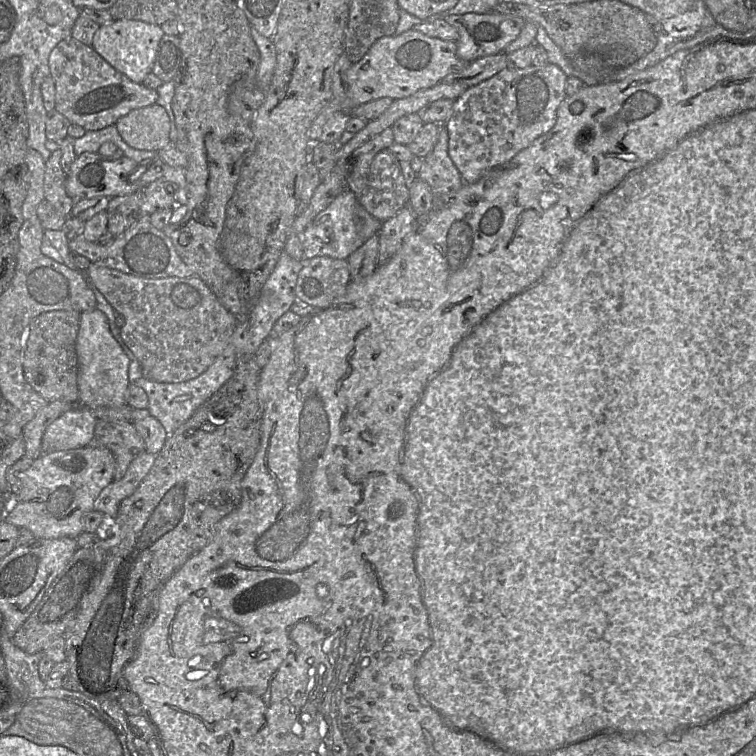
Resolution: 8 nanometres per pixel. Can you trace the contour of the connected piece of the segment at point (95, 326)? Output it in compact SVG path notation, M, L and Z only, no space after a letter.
M99 309L81 313L76 341L79 403L86 408L127 405L130 360L113 337L106 315Z

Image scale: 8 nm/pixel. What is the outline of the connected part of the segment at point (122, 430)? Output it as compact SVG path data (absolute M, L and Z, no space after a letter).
M98 419L94 443L108 449L113 454L114 480L120 480L130 463L145 451L145 443L131 422L109 422Z

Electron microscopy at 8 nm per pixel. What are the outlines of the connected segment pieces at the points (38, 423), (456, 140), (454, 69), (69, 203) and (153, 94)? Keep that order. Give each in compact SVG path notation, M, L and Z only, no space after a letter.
M51 401L36 416L29 421L22 431L25 443L25 456L31 459L37 458L41 451L41 441L46 428L66 411L80 404L63 401Z
M550 62L541 67L531 64L518 70L506 67L491 78L468 88L455 99L452 113L445 127L449 136L449 155L464 183L477 182L489 170L507 163L520 151L530 146L534 140L554 127L558 107L566 97L567 78L568 76L559 66Z
M414 29L403 32L400 35L384 36L378 39L363 56L363 58L353 64L347 72L348 91L345 100L332 100L322 110L322 112L315 118L308 130L309 144L313 145L319 142L318 139L322 134L323 127L329 117L337 111L353 111L359 105L380 99L390 98L392 100L402 99L408 97L419 90L427 89L437 85L442 81L454 81L450 76L462 72L467 64L460 59L456 54L456 43L451 41L441 40L437 37L425 36Z
M62 150L53 151L46 161L44 175L44 197L65 218L72 212L74 200L65 188L66 173L61 166Z
M72 37L61 40L49 56L50 75L55 82L55 109L71 124L86 131L113 125L131 110L156 102L158 92L131 81L114 69L92 46Z

